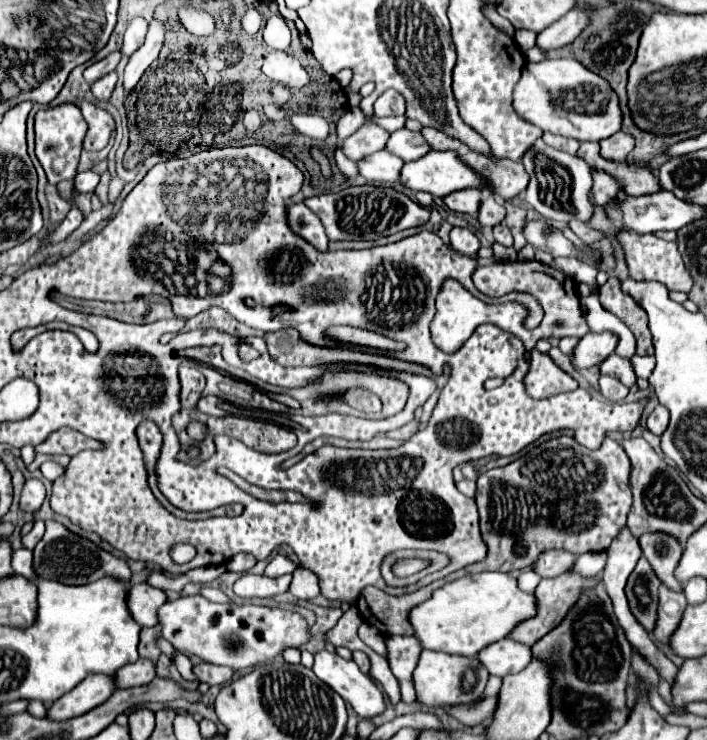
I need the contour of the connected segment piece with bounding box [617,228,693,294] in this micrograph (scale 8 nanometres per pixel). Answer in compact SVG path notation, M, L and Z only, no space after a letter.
M621 230L617 240L623 244L625 248L625 260L627 260L627 266L629 266L629 276L635 278L635 280L655 280L655 282L661 282L665 284L669 290L679 290L679 292L689 292L691 290L691 276L681 260L681 254L677 250L677 244L675 242L665 242L665 240L659 240L657 236L653 234L635 234L631 230Z

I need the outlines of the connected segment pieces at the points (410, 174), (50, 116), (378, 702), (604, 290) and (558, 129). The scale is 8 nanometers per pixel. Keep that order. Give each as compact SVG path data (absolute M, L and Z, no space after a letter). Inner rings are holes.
M427 152L427 156L403 164L399 182L413 192L447 196L461 188L485 188L485 180L465 166L455 152Z
M61 104L55 108L45 108L35 114L35 154L49 178L49 184L59 184L61 180L71 180L77 174L79 154L83 150L83 136L87 134L87 122L81 110L75 104ZM57 158L65 160L61 170L53 170L53 162Z
M321 650L315 654L313 672L319 680L331 686L361 718L375 718L385 712L387 702L377 684L359 670L353 660L345 660L335 652Z
M609 276L609 280L599 288L599 300L605 310L619 316L627 324L627 328L635 334L635 340L637 340L635 354L651 356L653 344L647 328L647 314L637 306L637 302L629 294L621 290L619 280L615 276Z
M545 58L541 62L527 62L513 90L513 108L523 120L539 126L541 130L575 138L579 142L597 142L609 138L621 128L621 110L617 94L609 88L609 84L601 76L593 74L573 58Z

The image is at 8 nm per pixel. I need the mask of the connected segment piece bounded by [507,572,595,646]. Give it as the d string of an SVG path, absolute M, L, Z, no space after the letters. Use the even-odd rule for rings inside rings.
M565 572L565 574L557 576L557 578L541 580L539 586L537 586L537 590L535 590L537 616L533 616L531 620L523 620L523 624L517 624L517 626L507 634L507 638L519 640L521 644L527 644L527 646L533 646L539 638L543 638L549 630L553 630L553 628L565 618L565 614L569 612L569 608L577 602L579 594L581 594L585 588L593 586L593 584L595 584L595 578L587 578L587 580L585 580L585 578L581 578L581 576L577 576L577 574L569 574L569 572Z

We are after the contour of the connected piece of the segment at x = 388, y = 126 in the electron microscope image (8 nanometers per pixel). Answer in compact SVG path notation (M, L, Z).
M373 116L373 120L375 120L375 124L379 124L385 130L399 130L405 124L405 116L397 116L397 118L379 118L379 116Z

